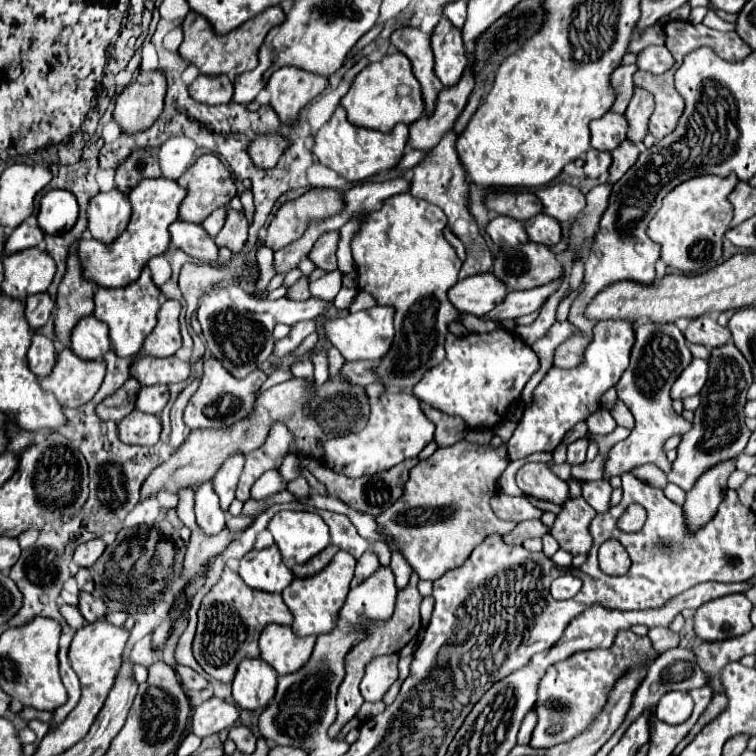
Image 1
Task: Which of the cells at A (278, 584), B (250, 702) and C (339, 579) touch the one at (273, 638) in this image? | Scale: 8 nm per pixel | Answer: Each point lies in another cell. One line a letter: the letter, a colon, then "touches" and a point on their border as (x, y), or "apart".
A: apart
B: touches (269, 664)
C: touches (300, 635)

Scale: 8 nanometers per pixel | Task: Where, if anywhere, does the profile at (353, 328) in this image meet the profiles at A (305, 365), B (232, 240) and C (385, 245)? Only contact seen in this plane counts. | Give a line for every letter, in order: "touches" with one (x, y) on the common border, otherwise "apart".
A: apart
B: apart
C: touches (393, 327)

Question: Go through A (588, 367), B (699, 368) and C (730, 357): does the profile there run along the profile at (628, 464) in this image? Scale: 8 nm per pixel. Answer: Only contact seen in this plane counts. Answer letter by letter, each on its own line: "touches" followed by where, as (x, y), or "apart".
A: touches (629, 362)
B: touches (677, 378)
C: touches (689, 430)

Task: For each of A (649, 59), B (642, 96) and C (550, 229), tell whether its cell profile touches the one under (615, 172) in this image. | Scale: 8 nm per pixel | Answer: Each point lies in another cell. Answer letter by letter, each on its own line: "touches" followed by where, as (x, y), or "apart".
A: apart
B: touches (633, 144)
C: apart

